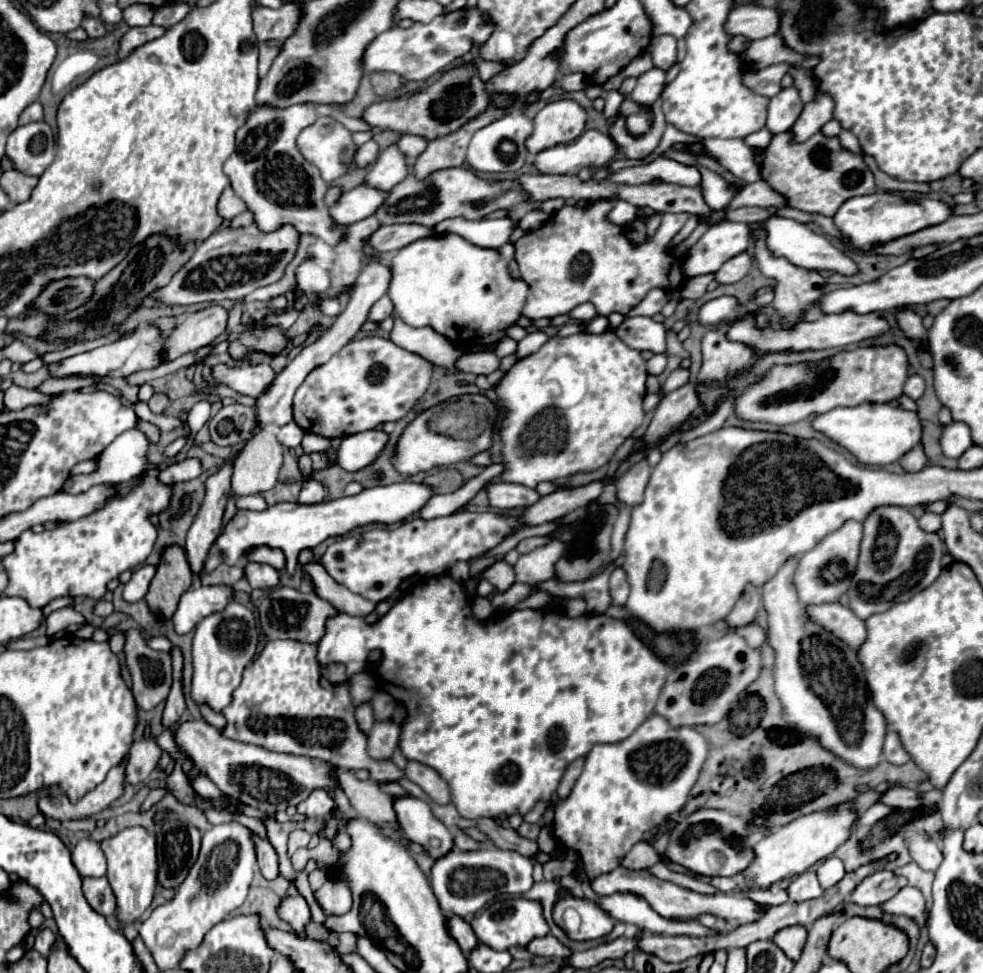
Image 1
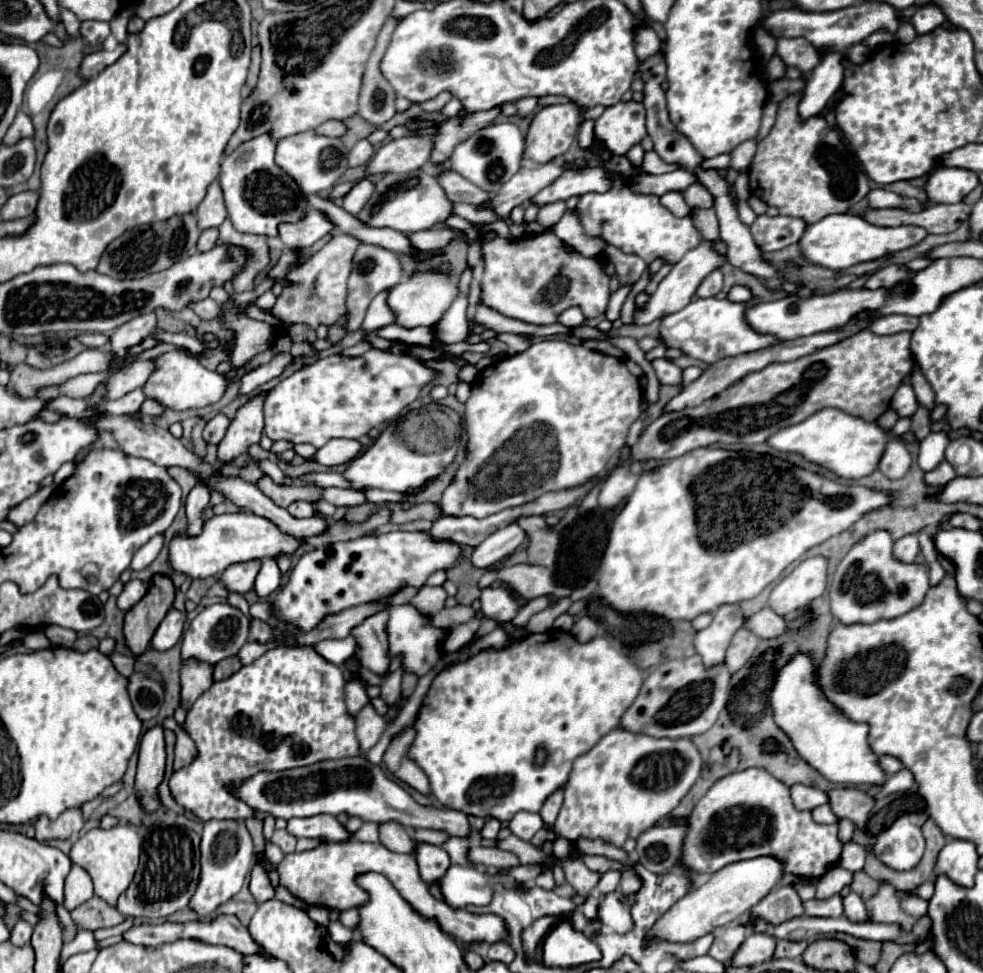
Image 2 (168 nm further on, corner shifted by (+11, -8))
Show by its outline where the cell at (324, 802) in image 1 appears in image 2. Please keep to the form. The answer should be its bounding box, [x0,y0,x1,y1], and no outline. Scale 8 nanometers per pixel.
[287,814,351,842]

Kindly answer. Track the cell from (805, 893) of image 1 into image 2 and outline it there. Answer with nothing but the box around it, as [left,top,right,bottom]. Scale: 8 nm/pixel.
[747,884,803,930]

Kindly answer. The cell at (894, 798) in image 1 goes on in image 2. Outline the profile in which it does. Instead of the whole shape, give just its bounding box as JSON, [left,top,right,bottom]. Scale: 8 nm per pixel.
[825,788,873,830]

